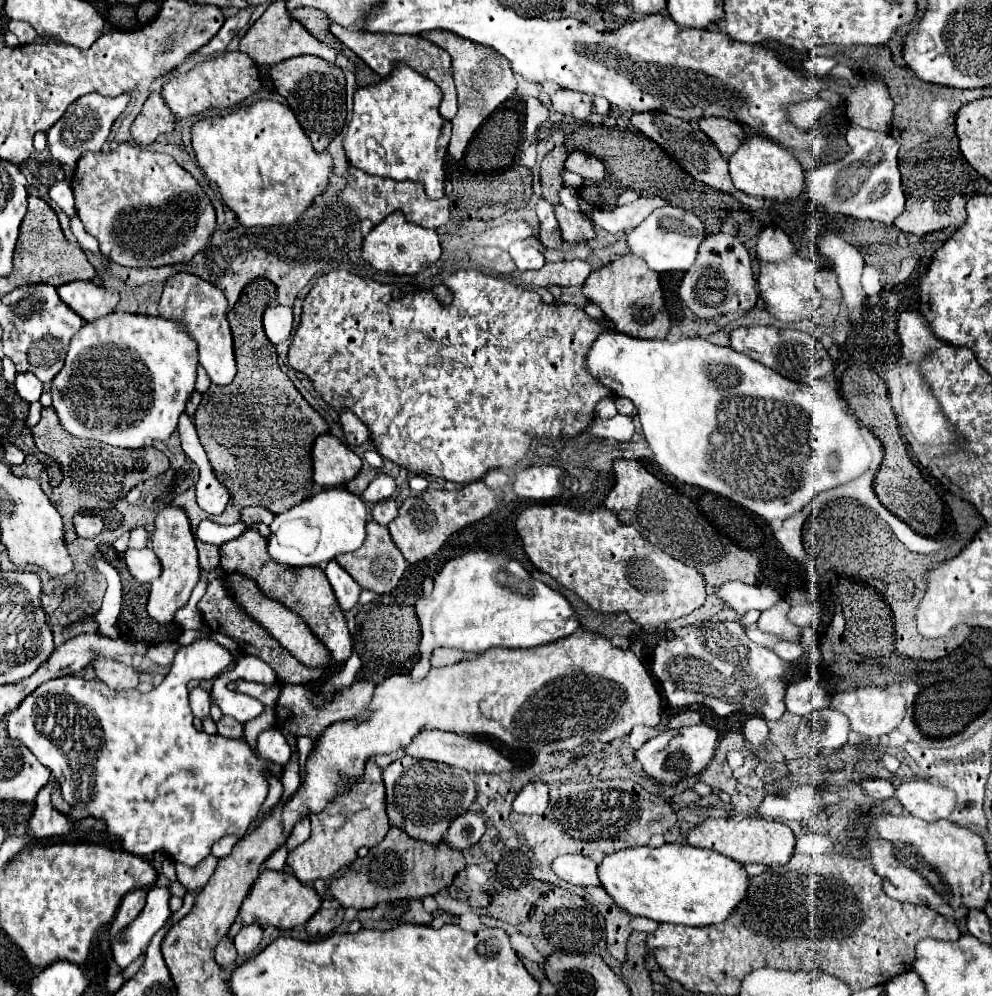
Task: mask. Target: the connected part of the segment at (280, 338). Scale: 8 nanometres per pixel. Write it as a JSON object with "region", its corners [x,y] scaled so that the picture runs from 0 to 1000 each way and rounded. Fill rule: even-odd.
{"region":[[[276,307],[276,309],[268,309],[266,313],[266,333],[268,333],[268,339],[274,343],[274,345],[282,345],[286,343],[290,337],[292,337],[292,331],[294,331],[294,309],[290,307]]]}

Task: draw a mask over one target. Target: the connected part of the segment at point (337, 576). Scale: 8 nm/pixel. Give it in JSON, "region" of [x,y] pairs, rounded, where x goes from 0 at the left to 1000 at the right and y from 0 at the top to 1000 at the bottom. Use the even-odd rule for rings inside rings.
{"region":[[[339,562],[331,564],[329,578],[331,578],[331,582],[333,582],[333,586],[335,586],[337,594],[339,594],[339,600],[343,604],[343,610],[347,614],[355,612],[361,606],[361,600],[363,600],[365,590],[355,582],[355,578],[347,570],[341,568]]]}

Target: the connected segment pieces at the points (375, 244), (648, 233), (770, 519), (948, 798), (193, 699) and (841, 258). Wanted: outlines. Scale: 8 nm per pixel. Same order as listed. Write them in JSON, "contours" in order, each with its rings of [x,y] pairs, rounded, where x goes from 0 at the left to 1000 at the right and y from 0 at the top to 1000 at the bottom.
{"contours":[[[[403,213],[393,215],[381,227],[377,227],[365,245],[365,259],[373,267],[377,267],[379,271],[387,271],[387,273],[403,275],[403,277],[405,275],[417,277],[417,275],[425,273],[427,269],[438,265],[444,259],[444,255],[446,255],[446,251],[444,251],[442,235],[438,231],[411,223]]],[[[669,207],[657,213],[643,229],[633,233],[633,247],[635,253],[649,259],[653,263],[653,269],[657,269],[659,273],[677,271],[692,273],[700,265],[704,249],[710,243],[710,239],[712,239],[710,225],[706,223],[704,217],[681,207]]],[[[609,329],[605,333],[605,337],[599,341],[599,345],[595,347],[595,351],[591,355],[591,369],[593,369],[595,378],[601,384],[605,384],[607,388],[611,388],[617,394],[617,398],[637,402],[637,406],[641,408],[641,414],[643,414],[643,420],[645,420],[649,438],[651,438],[651,442],[653,442],[653,446],[655,446],[655,450],[659,454],[659,458],[661,458],[661,464],[665,466],[665,470],[669,474],[677,476],[685,484],[692,484],[692,486],[710,490],[714,494],[732,498],[734,502],[746,506],[748,510],[756,512],[758,516],[770,520],[774,526],[790,524],[792,520],[800,518],[810,508],[815,508],[817,502],[823,496],[827,496],[831,492],[837,492],[837,490],[843,490],[843,488],[849,488],[849,486],[861,482],[863,478],[869,478],[875,472],[875,466],[877,466],[877,450],[875,450],[875,446],[873,446],[873,442],[869,438],[867,426],[863,424],[861,418],[857,418],[855,406],[847,398],[847,394],[845,394],[845,390],[843,390],[841,384],[821,382],[821,388],[819,386],[798,384],[798,382],[786,378],[784,373],[772,369],[770,365],[760,363],[758,359],[754,359],[750,355],[744,355],[738,349],[722,347],[716,341],[704,339],[704,337],[702,339],[685,339],[683,343],[673,343],[673,341],[647,341],[647,339],[631,337],[631,335],[627,335],[627,333],[619,331],[619,329]]],[[[935,783],[911,785],[903,793],[903,801],[915,817],[935,825],[956,821],[960,817],[960,811],[964,809],[964,795]]],[[[204,689],[192,693],[192,711],[200,721],[208,721],[212,717],[212,699]]],[[[833,233],[825,239],[825,253],[839,263],[839,269],[845,277],[845,287],[857,311],[857,319],[865,321],[871,309],[869,303],[873,301],[873,295],[867,287],[867,275],[871,269],[867,253],[841,233]]]]}

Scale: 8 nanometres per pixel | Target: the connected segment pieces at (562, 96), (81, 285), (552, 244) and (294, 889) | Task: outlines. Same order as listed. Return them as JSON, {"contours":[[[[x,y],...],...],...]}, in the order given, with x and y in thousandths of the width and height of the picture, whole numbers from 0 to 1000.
{"contours":[[[[563,90],[556,94],[556,106],[558,110],[567,114],[575,114],[579,118],[593,118],[597,112],[597,98],[589,92],[579,92],[579,90]]],[[[93,281],[83,283],[69,283],[58,287],[58,297],[79,313],[87,323],[103,319],[115,313],[117,305],[121,303],[121,293],[115,289],[101,287]]],[[[548,197],[542,199],[540,215],[542,215],[542,221],[544,221],[544,243],[546,243],[546,247],[550,247],[550,249],[565,249],[567,247],[567,237],[565,237],[560,219],[558,219],[556,205],[550,203]]],[[[266,873],[266,876],[262,876],[262,880],[256,886],[256,892],[248,900],[248,904],[242,912],[242,920],[244,920],[246,928],[262,926],[264,932],[278,930],[282,934],[292,934],[300,928],[310,926],[323,914],[323,910],[325,910],[323,898],[315,890],[304,888],[296,878]]]]}

